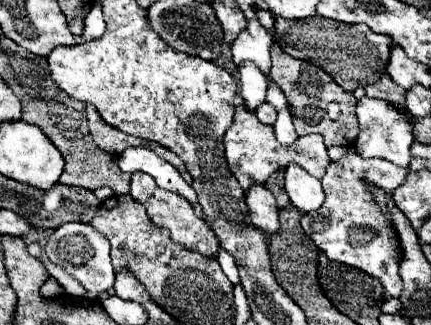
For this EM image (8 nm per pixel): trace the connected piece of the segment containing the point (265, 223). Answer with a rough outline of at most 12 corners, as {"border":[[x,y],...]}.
{"border":[[251,187],[247,207],[255,227],[273,235],[279,227],[275,195]]}

